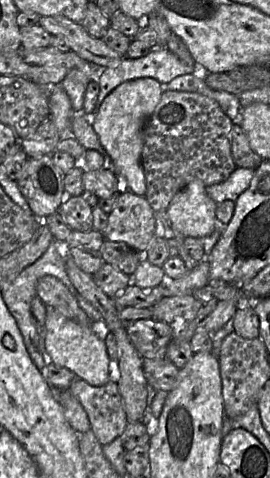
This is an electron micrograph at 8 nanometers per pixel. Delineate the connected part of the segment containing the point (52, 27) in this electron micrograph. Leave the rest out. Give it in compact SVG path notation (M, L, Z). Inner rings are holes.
M41 16L39 25L52 36L62 38L82 59L104 68L116 67L127 57L111 49L101 38L92 37L81 25L65 16Z

